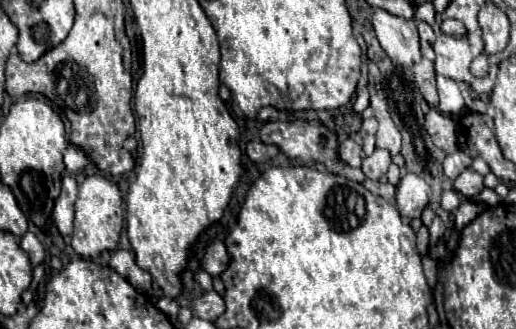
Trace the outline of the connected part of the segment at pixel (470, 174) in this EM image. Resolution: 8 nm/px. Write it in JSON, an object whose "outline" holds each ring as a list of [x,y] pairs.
{"outline":[[[464,169],[456,179],[454,179],[454,189],[462,193],[464,197],[476,197],[484,189],[484,179],[480,173],[472,169]]]}

